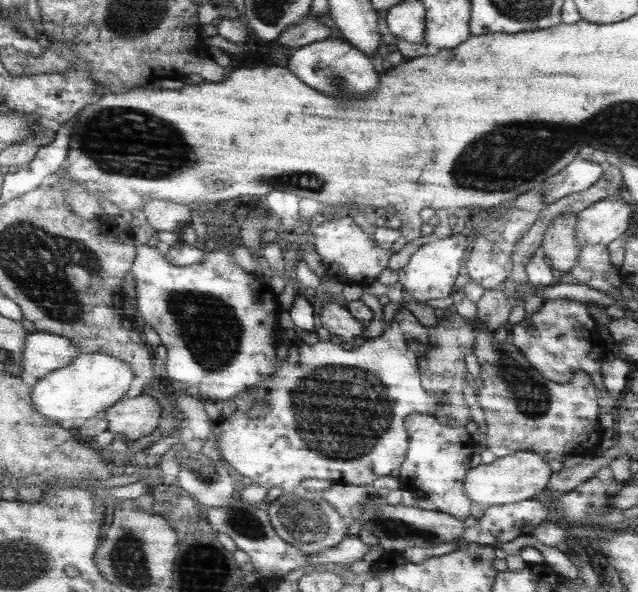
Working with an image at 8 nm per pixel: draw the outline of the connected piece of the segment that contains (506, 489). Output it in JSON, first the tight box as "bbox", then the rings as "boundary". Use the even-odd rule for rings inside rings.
{"bbox":[462,451,552,510],"boundary":[[[518,451],[495,458],[491,464],[474,461],[462,480],[462,492],[465,498],[473,502],[473,505],[479,506],[481,510],[485,510],[491,506],[511,504],[539,496],[552,472],[538,455],[527,451]]]}

